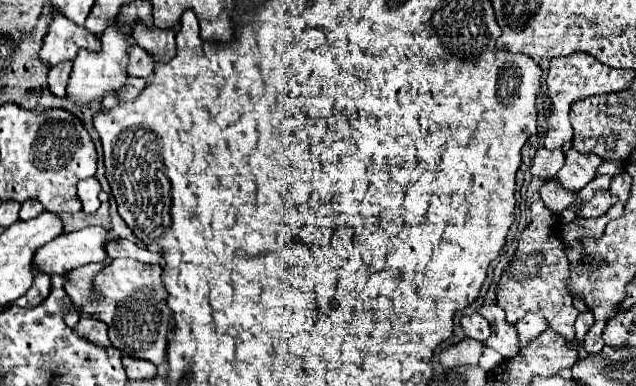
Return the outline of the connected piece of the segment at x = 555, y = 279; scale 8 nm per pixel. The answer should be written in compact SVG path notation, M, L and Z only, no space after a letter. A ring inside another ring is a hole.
M537 200L531 204L530 221L527 228L521 232L513 260L505 266L503 276L499 280L497 304L505 310L509 324L515 324L519 318L533 312L543 316L557 334L573 342L575 340L573 324L579 312L573 306L573 298L567 290L569 260L565 256L565 244L555 230L559 226L559 214L551 212L543 200Z

